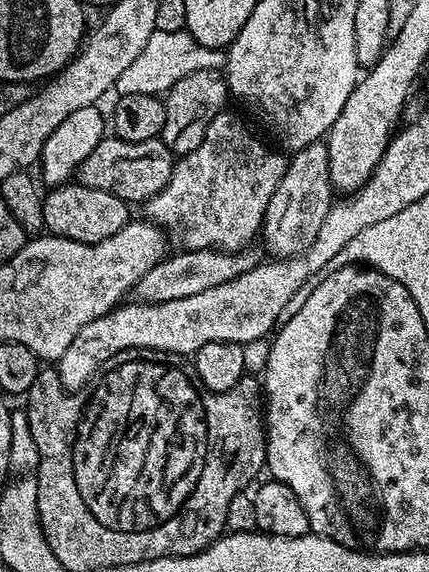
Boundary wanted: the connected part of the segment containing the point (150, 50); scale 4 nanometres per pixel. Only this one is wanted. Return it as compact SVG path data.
M187 30L182 32L154 31L148 42L142 47L142 52L126 70L122 71L116 80L114 89L119 96L134 94L165 94L170 87L186 75L195 71L221 70L226 63L225 52L221 49L204 47L189 35Z

